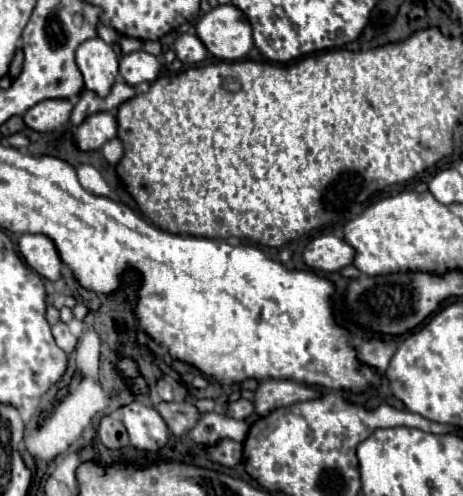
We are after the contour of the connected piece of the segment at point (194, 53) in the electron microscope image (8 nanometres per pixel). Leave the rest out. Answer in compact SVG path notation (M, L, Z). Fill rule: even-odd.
M184 33L176 39L174 43L174 53L176 57L184 63L184 65L194 65L194 63L200 63L208 51L206 47L202 47L202 41L194 35L194 33Z

